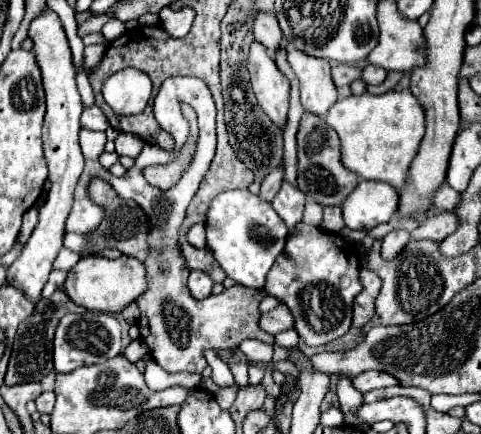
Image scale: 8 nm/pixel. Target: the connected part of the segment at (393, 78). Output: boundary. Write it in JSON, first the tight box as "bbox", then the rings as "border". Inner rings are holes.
{"bbox":[368,73,402,93],"border":[[[388,73],[386,81],[384,81],[382,85],[378,85],[378,87],[368,87],[368,91],[370,91],[370,93],[386,93],[386,91],[390,91],[390,89],[394,89],[394,87],[398,85],[400,77],[402,77],[400,73]]]}

